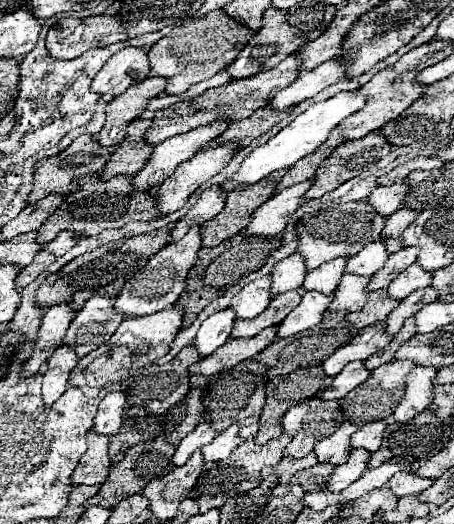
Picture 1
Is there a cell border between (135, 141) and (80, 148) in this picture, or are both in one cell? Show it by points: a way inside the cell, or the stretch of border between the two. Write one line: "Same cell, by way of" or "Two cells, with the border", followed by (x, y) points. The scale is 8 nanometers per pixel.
Two cells, with the border (100, 173), (105, 168), (105, 165), (107, 165), (107, 163), (109, 162), (109, 159), (113, 156), (114, 148)

